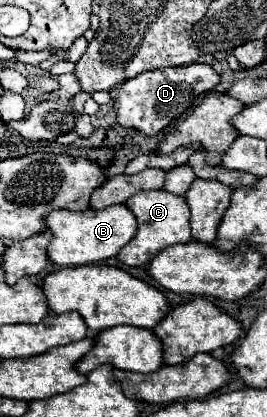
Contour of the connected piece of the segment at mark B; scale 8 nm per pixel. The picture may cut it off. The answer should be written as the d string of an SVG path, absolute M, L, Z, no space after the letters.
M125 204L85 212L55 210L47 216L47 230L53 234L49 244L49 260L59 266L83 266L117 256L119 250L135 236L137 220Z

